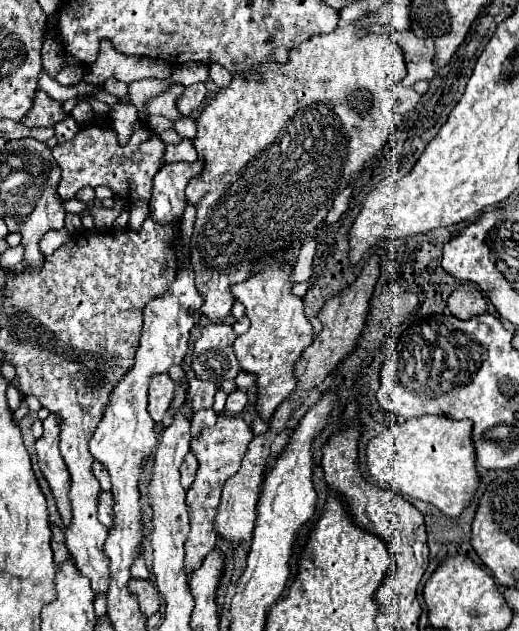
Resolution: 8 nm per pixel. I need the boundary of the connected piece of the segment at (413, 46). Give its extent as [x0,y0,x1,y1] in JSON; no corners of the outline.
[391,31,435,87]

